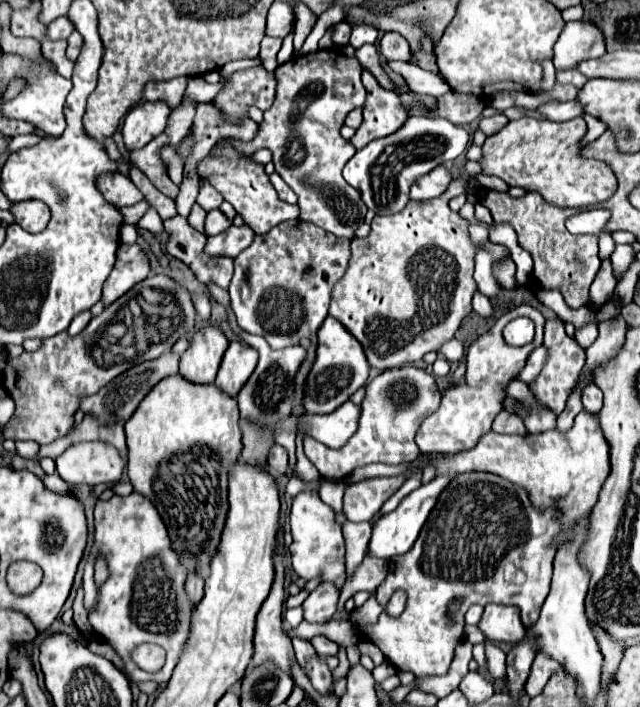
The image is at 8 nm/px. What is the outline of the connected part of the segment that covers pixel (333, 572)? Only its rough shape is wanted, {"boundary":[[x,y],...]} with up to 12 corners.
{"boundary":[[315,491],[293,499],[295,573],[341,589],[345,543]]}

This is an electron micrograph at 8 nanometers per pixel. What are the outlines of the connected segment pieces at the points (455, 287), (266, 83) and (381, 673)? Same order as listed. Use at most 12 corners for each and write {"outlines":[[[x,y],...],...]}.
{"outlines":[[[433,201],[351,241],[333,315],[371,367],[417,363],[473,311],[477,245]],[[261,65],[237,71],[213,99],[229,119],[251,105],[267,111],[275,73]],[[384,662],[372,671],[377,684],[396,675],[397,669]]]}

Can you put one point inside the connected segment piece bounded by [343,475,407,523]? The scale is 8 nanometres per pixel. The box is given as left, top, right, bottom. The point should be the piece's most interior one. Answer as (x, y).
(362, 500)

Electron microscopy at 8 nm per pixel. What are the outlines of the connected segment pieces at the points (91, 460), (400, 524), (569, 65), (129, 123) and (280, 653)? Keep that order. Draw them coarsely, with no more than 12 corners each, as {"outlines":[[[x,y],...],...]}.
{"outlines":[[[103,441],[57,457],[67,483],[117,483],[125,461]],[[439,475],[373,525],[369,555],[389,559],[415,543],[451,483]],[[569,21],[555,43],[555,69],[605,53],[601,29]],[[145,101],[125,115],[129,151],[161,135],[171,107]],[[283,563],[255,621],[255,655],[291,673],[293,645],[283,631]]]}

